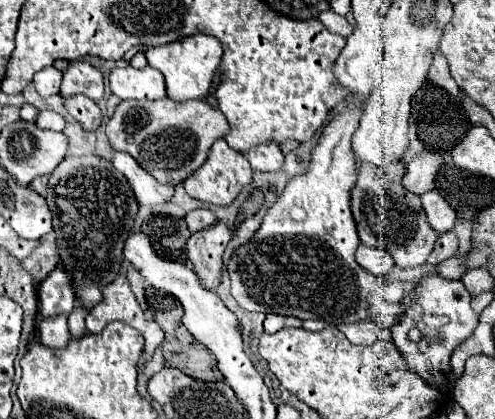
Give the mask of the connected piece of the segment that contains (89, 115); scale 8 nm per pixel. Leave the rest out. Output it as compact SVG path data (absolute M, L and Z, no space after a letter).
M59 94L59 96L61 96L61 102L63 102L65 110L67 110L85 130L97 130L97 128L99 128L103 114L101 114L99 106L97 106L91 98L83 96L83 94L73 94L73 96L63 96L63 94Z

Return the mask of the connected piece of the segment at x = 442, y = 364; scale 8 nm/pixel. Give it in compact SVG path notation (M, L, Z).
M431 272L423 276L417 286L401 300L403 314L391 328L393 342L407 358L411 370L443 392L451 392L455 384L453 374L449 372L451 352L465 338L469 338L479 324L479 316L471 310L469 302L471 294L461 280L447 280L437 272Z

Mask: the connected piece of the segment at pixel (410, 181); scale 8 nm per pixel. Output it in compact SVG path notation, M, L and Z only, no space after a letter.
M423 150L417 156L413 156L413 160L407 164L403 184L407 186L407 190L415 194L425 194L427 190L435 188L435 178L443 168L443 164L445 162L441 154Z

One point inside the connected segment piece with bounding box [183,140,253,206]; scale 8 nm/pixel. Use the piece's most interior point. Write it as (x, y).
(226, 172)

